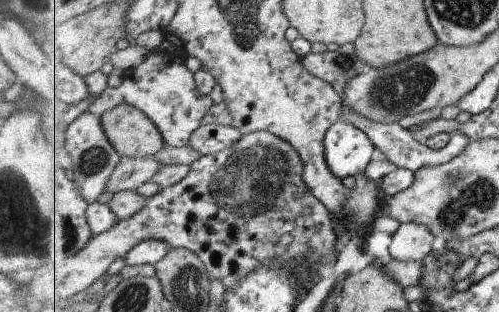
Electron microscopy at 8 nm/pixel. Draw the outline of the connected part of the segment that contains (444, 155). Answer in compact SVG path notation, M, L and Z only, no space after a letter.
M345 104L343 105L343 119L350 121L355 126L364 130L368 134L368 137L373 140L375 147L385 154L396 167L408 168L413 172L427 165L439 166L440 164L453 160L456 156L459 156L472 141L466 134L452 132L452 139L448 142L448 145L438 151L429 148L426 143L418 141L409 128L404 129L398 122L391 124L373 122L360 114L356 114L355 110L348 108Z

